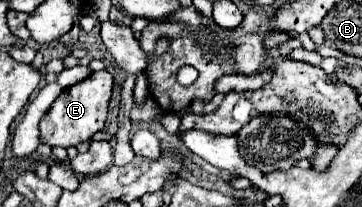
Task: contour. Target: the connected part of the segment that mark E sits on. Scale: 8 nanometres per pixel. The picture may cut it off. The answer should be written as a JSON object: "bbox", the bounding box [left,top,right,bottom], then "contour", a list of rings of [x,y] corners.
{"bbox":[40,70,114,148],"contour":[[[100,70],[100,72],[92,72],[82,82],[64,88],[62,94],[50,106],[50,110],[40,120],[40,142],[48,146],[70,148],[70,146],[78,146],[84,140],[90,140],[96,132],[100,132],[108,116],[112,84],[114,84],[112,74],[108,70]]]}

